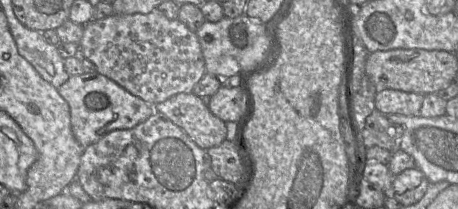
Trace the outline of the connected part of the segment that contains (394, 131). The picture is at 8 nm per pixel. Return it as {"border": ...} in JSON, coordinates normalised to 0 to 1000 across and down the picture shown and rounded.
{"border":[[[823,522],[799,565],[790,660],[801,713],[823,699],[858,727],[869,713],[876,656],[878,608],[854,589]]]}

